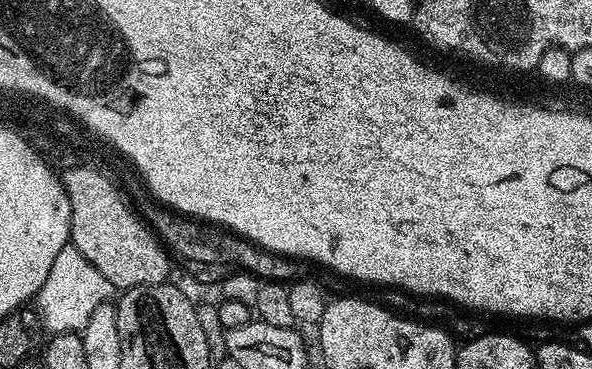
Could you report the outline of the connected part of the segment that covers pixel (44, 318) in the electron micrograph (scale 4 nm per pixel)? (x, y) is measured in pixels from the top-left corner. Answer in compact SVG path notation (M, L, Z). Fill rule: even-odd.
M63 247L61 253L53 257L53 265L49 265L49 275L45 277L45 283L41 285L37 296L37 314L42 330L51 335L66 331L82 332L93 309L108 302L116 291L114 285L105 281L105 277L101 277L101 273L97 273L97 269L93 269L93 265L89 265L89 261L85 261L85 257L81 257L75 247Z

